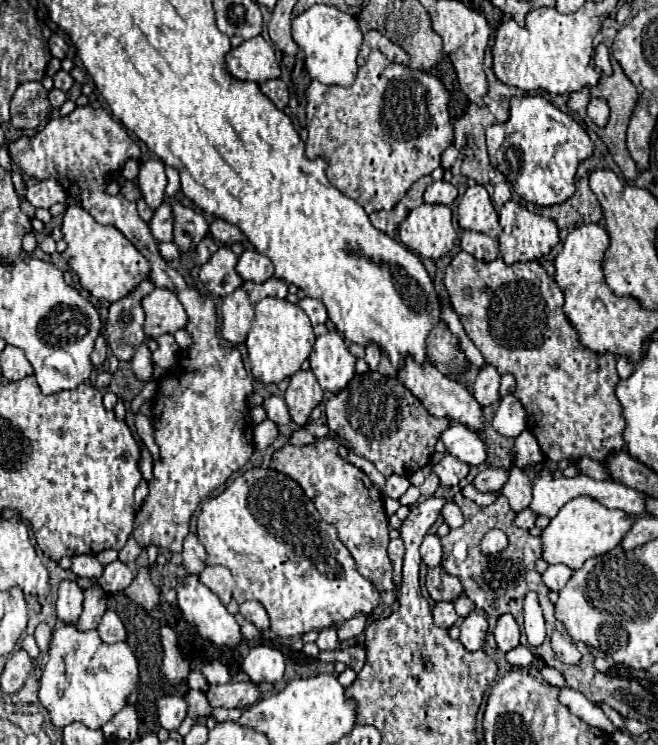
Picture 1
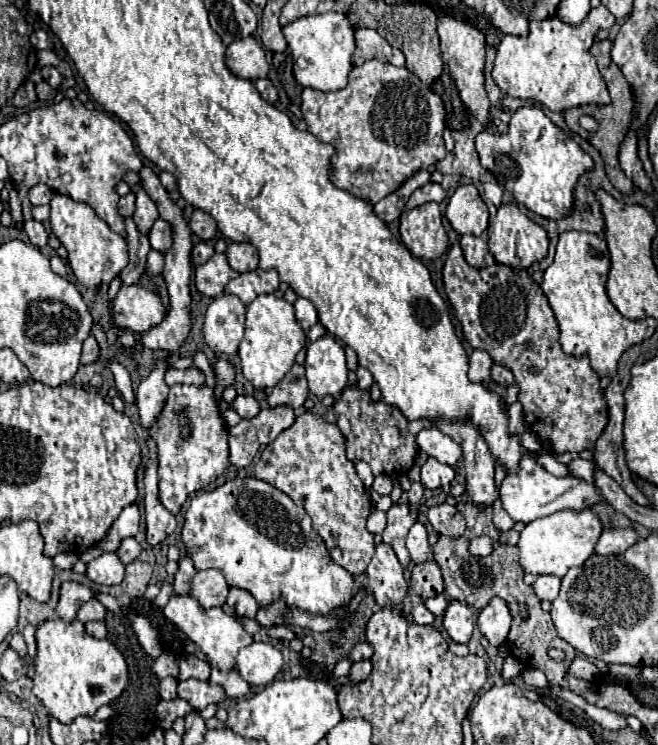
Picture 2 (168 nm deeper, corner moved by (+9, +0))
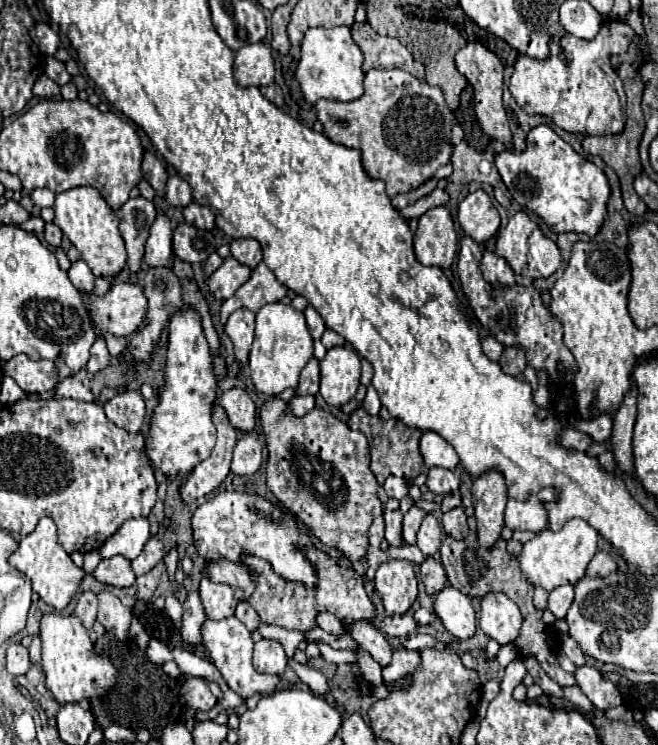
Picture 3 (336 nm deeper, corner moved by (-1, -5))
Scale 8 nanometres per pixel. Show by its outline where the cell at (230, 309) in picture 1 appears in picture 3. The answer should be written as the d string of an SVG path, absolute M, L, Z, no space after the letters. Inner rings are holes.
M237 309L225 323L225 333L231 337L235 347L235 359L239 363L247 363L255 329L255 313L249 309Z

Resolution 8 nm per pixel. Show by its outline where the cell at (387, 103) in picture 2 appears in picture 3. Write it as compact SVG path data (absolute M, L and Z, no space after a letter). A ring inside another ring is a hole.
M371 69L365 73L365 95L361 99L341 103L321 99L317 105L319 121L325 127L325 135L333 143L341 143L345 147L363 151L363 167L373 179L381 179L387 185L387 195L395 197L399 193L407 193L427 179L435 175L439 165L447 165L451 159L451 125L453 113L449 111L443 91L439 87L431 87L421 83L417 77L403 69Z

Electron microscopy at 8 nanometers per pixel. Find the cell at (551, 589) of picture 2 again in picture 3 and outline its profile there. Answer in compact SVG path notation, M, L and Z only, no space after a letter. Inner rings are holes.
M561 585L559 589L553 589L549 593L549 611L555 615L555 619L563 619L573 603L573 585Z

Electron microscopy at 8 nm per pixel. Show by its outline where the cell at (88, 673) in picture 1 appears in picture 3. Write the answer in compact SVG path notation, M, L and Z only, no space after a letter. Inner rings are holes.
M49 613L41 617L39 637L43 643L41 649L41 665L47 677L47 689L59 703L73 703L81 699L101 697L111 685L115 685L115 665L93 653L93 643L89 639L89 631L83 627L79 617L75 615L57 615Z

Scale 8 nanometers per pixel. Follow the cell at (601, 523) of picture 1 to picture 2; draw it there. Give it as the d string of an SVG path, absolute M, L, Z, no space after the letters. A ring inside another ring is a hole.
M589 508L585 510L559 510L545 518L533 520L525 526L519 538L519 562L525 572L535 576L555 574L563 578L569 568L581 566L595 550L595 544L603 532L603 524Z

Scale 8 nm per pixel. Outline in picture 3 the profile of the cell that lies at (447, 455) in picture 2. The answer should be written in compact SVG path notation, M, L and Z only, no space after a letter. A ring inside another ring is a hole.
M425 431L419 439L419 451L429 467L443 467L443 469L455 469L459 463L459 457L455 449L437 433Z

